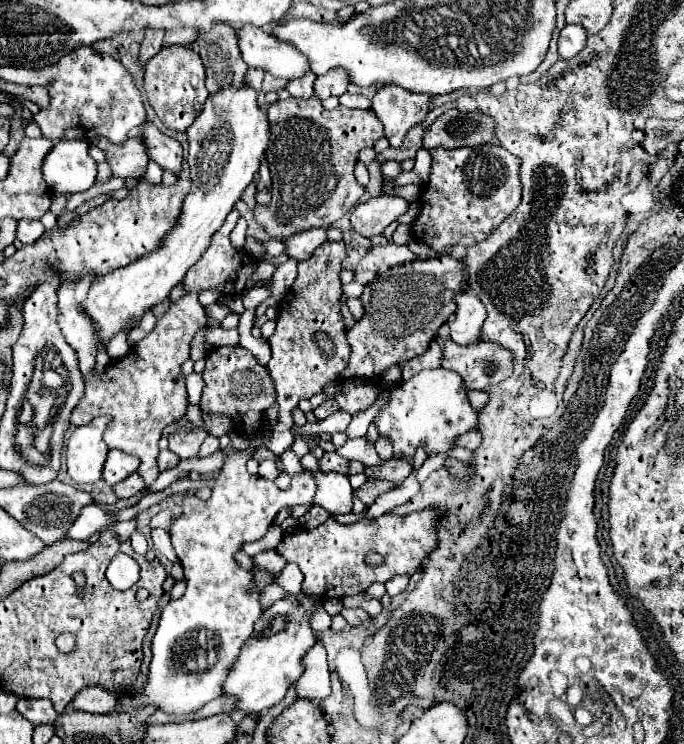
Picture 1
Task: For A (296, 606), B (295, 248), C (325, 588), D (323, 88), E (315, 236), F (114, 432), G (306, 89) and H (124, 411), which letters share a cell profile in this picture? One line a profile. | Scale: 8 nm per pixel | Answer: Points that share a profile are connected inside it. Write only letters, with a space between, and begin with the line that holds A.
A
B E
C
D
F H
G

